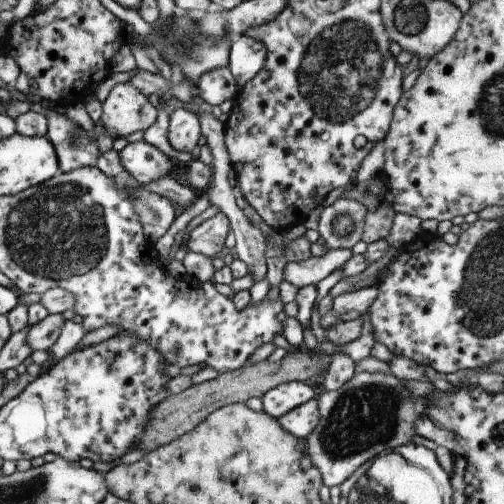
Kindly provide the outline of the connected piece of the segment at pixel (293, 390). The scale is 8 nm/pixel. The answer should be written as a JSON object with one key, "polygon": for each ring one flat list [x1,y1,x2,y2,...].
{"polygon":[[287,381,270,388,260,396,262,410,278,419,292,408,313,398,312,384,303,381]]}

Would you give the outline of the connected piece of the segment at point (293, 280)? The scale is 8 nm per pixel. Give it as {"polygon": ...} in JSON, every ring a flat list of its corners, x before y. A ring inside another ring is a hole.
{"polygon":[[329,249,321,257,309,256,302,261,286,262,282,270,282,280,291,283,295,288,313,285,344,265,351,255,350,249]]}

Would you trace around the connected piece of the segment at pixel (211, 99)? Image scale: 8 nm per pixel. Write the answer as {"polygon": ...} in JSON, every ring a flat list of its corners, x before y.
{"polygon":[[219,67,199,77,196,94,211,106,219,106,225,100,233,100,237,94,235,86,235,79,228,67]]}

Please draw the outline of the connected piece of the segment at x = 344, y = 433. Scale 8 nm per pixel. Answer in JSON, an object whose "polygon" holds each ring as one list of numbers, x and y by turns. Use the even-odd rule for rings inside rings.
{"polygon":[[354,372,353,376,343,383,339,388,333,391,323,392,320,397,317,398,317,408,319,411,319,420,317,426,306,436,305,446,306,451,309,453,310,459,314,464,314,467,318,468,322,478,322,484,331,488,331,486,339,486,358,466,361,466,365,461,369,459,374,459,385,452,398,451,401,450,405,443,411,442,411,437,414,435,413,423,417,417,422,418,425,416,424,407,422,406,422,399,416,398,412,393,410,393,401,379,396,379,393,375,387,373,368,373,368,372]]}

